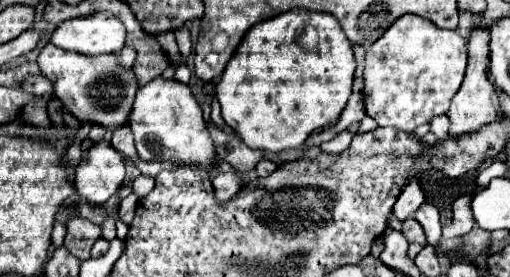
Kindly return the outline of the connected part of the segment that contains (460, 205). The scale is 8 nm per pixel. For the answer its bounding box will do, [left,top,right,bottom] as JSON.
[443,195,475,239]

